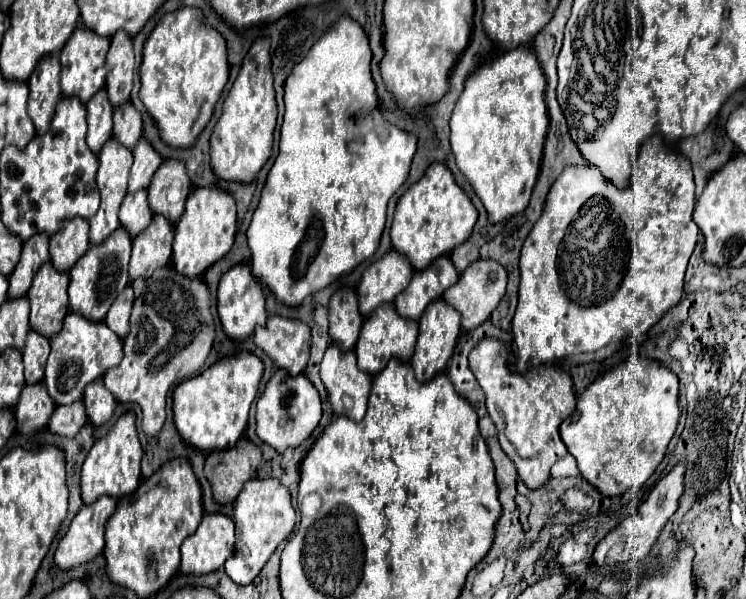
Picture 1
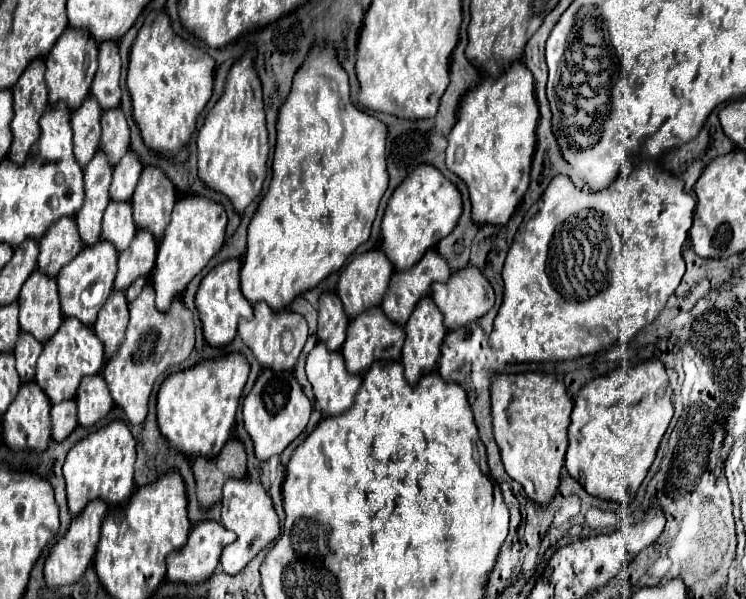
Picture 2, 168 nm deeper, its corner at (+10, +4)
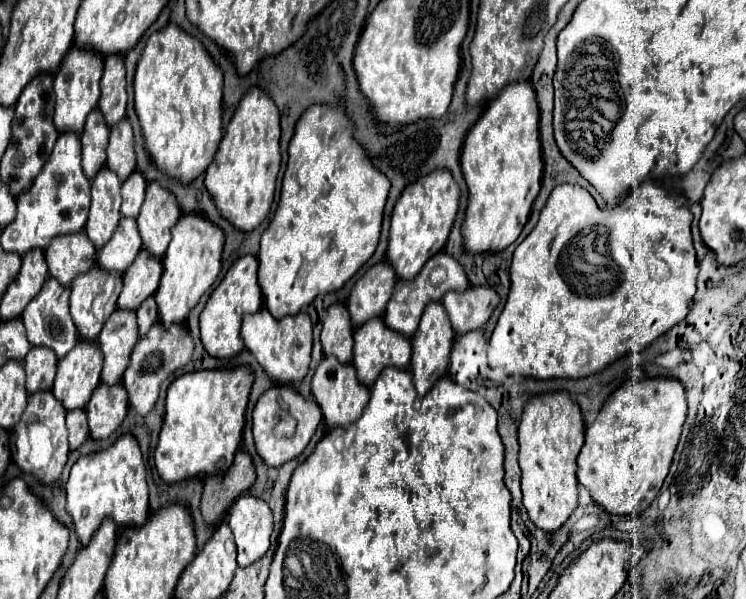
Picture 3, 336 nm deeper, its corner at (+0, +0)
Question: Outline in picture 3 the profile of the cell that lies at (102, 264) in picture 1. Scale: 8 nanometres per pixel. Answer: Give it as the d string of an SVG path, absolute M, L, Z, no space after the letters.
M93 266L89 272L85 272L83 276L77 276L73 280L73 284L71 284L71 316L79 330L79 336L83 340L91 340L91 342L97 340L101 328L111 316L111 312L115 310L119 292L121 292L121 274L101 270L99 266Z

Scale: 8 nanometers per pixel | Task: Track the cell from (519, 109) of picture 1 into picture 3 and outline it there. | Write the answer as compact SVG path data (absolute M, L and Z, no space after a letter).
M513 82L511 86L505 86L487 104L485 112L481 114L481 118L465 138L461 150L461 168L469 188L467 210L461 224L465 250L469 254L485 254L485 252L495 254L505 250L509 244L517 240L529 218L531 206L539 194L541 174L543 174L541 142L539 142L539 108L537 108L535 90L531 88L529 82Z

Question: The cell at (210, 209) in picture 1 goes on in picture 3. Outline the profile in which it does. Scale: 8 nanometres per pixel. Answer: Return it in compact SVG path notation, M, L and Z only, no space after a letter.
M183 214L173 228L173 238L165 252L161 284L155 292L155 302L159 306L159 322L163 326L183 324L191 308L207 292L207 288L217 280L221 270L221 252L223 252L225 234L219 226L207 222L197 214Z

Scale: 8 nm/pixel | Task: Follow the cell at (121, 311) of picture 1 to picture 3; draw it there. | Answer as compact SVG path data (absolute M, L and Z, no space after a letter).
M115 310L99 334L99 348L103 352L101 382L121 382L123 370L131 358L131 350L139 340L137 318L131 310Z

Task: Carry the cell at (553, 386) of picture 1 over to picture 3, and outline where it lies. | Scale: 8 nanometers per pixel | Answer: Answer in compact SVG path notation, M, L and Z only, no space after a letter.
M553 392L535 396L525 404L523 420L519 424L519 466L521 466L521 490L523 506L529 512L529 520L543 532L553 534L559 530L567 518L577 508L577 456L585 442L585 422L579 406L571 400L567 392Z

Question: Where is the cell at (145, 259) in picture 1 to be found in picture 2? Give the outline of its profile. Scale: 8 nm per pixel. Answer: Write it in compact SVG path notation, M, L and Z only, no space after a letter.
M137 230L127 250L119 252L119 270L115 278L117 290L127 290L137 276L149 276L157 260L157 238L149 230Z

